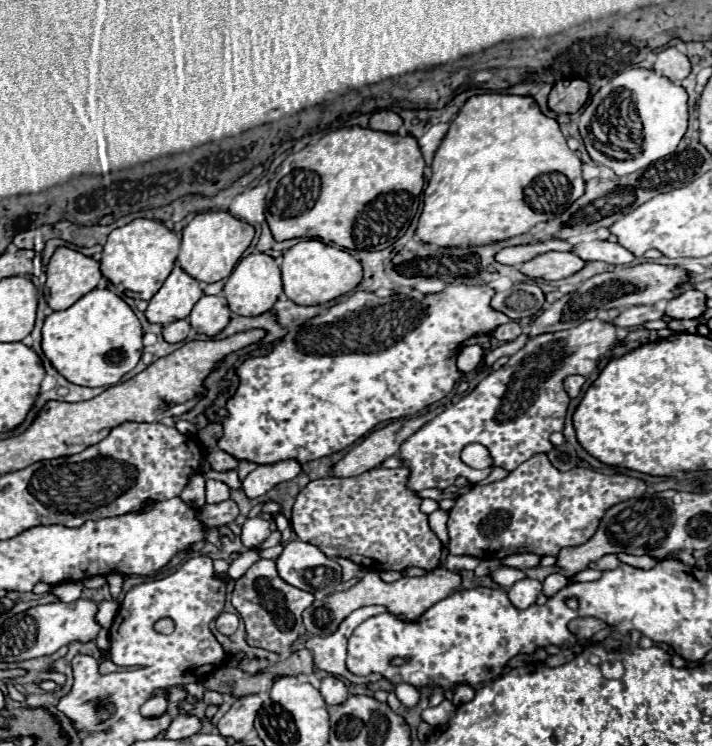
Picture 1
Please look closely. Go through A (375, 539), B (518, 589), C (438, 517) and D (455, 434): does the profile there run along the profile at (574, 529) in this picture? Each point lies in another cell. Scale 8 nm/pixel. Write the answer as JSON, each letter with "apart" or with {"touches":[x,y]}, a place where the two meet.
{"A":{"touches":[462,555]},"B":"apart","C":{"touches":[448,529]},"D":{"touches":[527,460]}}

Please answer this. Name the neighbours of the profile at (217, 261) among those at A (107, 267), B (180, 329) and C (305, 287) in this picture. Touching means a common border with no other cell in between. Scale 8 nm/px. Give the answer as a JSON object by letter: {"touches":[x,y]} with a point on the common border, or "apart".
{"A":{"touches":[178,249]},"B":"apart","C":"apart"}

